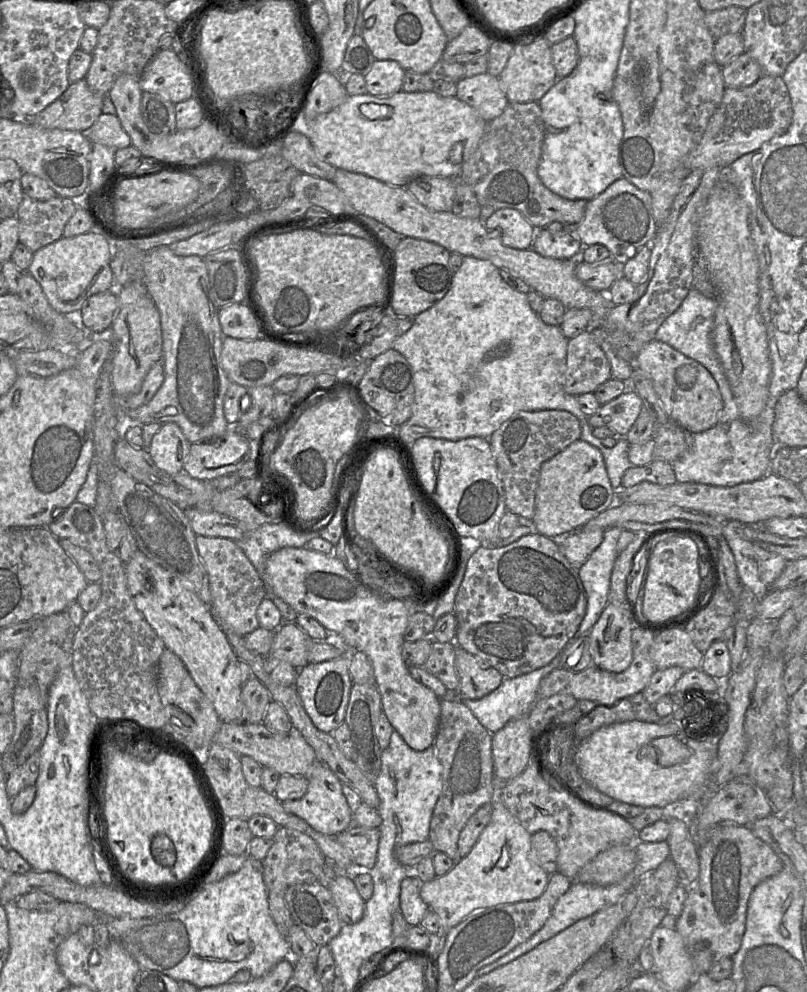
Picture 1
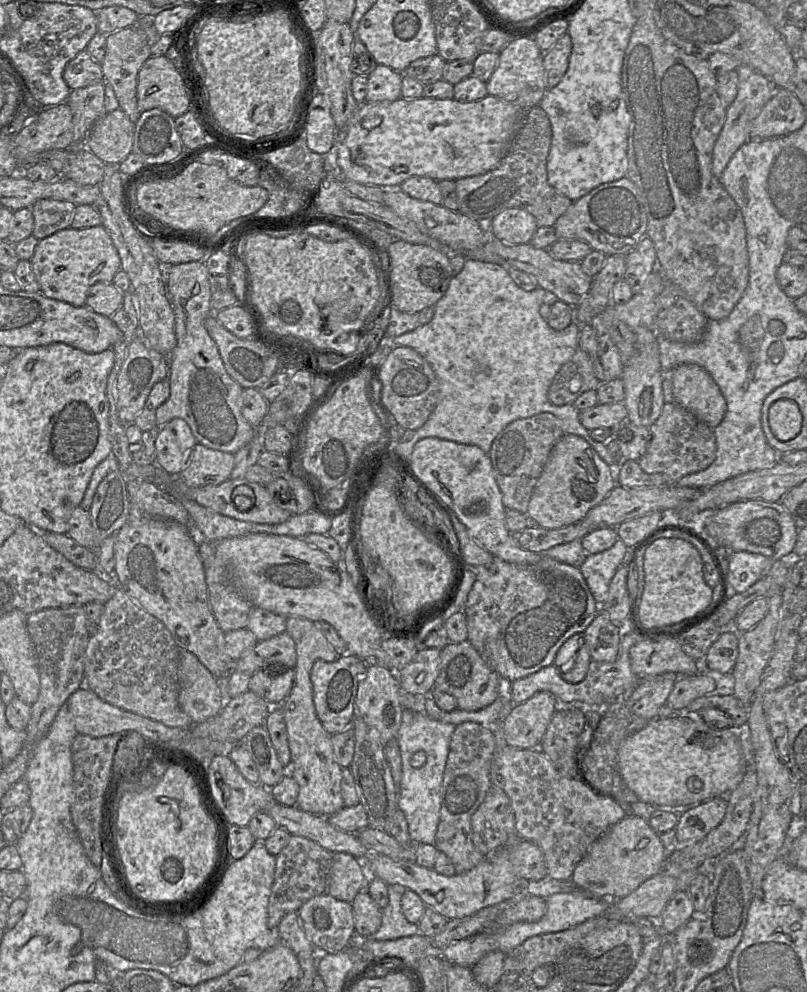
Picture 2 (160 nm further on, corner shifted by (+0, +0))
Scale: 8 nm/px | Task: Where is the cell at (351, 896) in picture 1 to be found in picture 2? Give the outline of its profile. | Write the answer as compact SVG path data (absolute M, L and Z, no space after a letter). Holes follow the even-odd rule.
M366 889L361 890L351 902L354 914L354 928L357 937L375 933L382 921L382 909L371 898Z

